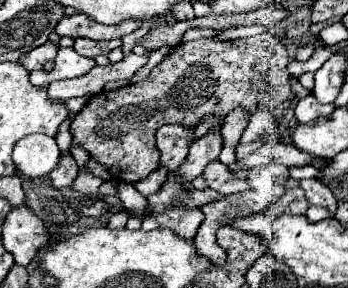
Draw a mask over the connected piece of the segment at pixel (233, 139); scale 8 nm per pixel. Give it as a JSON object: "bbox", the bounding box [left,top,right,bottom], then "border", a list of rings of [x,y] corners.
{"bbox":[222,106,248,146],"border":[[[238,106],[238,108],[234,108],[228,116],[226,116],[226,120],[224,120],[224,124],[222,124],[222,138],[224,138],[224,146],[230,146],[230,144],[238,144],[240,142],[240,136],[242,136],[242,132],[244,132],[244,128],[248,126],[248,112],[242,108],[242,106]]]}

